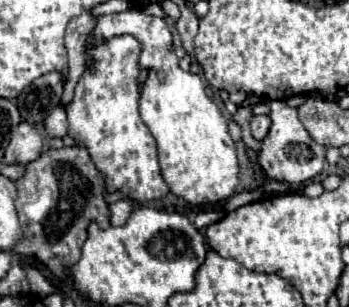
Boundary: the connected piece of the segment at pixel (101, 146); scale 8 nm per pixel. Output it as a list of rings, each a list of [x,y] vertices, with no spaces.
[[[90,36],[86,40],[86,56],[92,60],[84,74],[80,76],[76,90],[74,90],[74,100],[66,106],[68,114],[68,134],[82,146],[86,146],[92,162],[100,170],[104,178],[104,186],[108,192],[122,192],[124,196],[136,200],[136,202],[148,202],[162,198],[168,194],[168,186],[164,184],[160,176],[160,166],[158,166],[158,152],[156,152],[156,140],[148,126],[142,122],[140,112],[138,112],[138,100],[140,100],[140,86],[138,86],[138,56],[142,50],[142,44],[134,36],[114,36],[108,40],[100,40]]]

